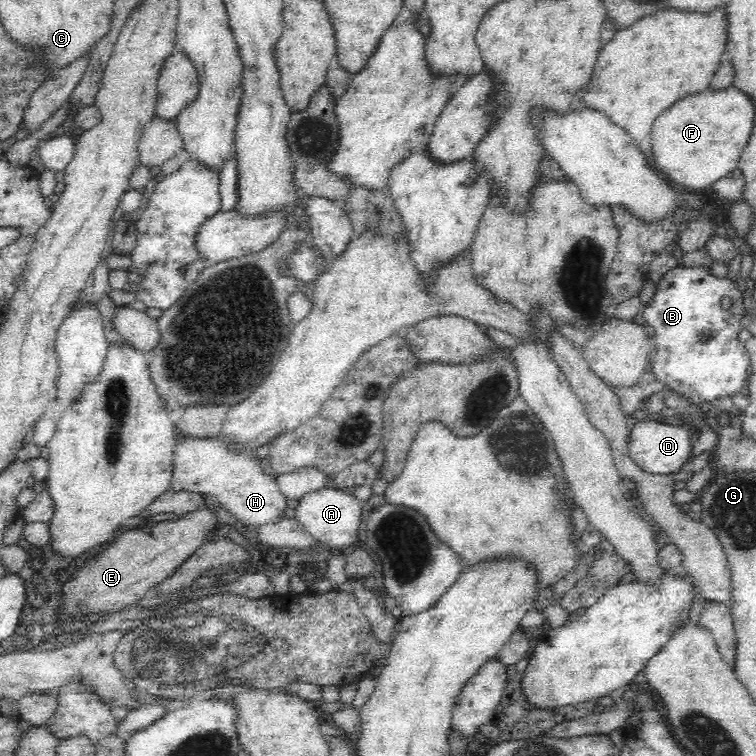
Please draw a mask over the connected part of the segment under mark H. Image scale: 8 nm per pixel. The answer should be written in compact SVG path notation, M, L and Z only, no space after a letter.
M175 431L173 443L174 474L166 495L183 491L208 494L244 526L256 527L284 516L287 499L277 486L277 476L262 470L260 458L250 447L238 447L226 437L198 438L180 435L180 431Z

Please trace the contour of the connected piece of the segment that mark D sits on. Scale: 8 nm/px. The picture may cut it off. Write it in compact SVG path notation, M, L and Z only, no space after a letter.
M640 416L631 422L629 436L629 455L632 461L650 474L681 473L681 468L692 456L693 441L690 439L692 429L684 426L668 425L656 421L642 419Z

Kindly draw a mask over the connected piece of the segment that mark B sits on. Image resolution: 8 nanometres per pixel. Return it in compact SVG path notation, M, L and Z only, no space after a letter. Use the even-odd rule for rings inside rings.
M674 267L669 270L657 282L653 297L642 304L640 314L646 320L646 324L655 330L652 353L652 371L659 381L667 382L674 392L686 400L688 408L698 406L709 406L714 400L720 398L734 398L738 390L742 390L750 371L750 355L746 349L746 343L740 340L741 330L740 319L743 317L744 306L742 305L742 292L738 283L727 278L716 278L708 267ZM730 295L736 306L732 310L724 310L720 300ZM707 332L710 335L710 342L702 344L699 341L700 335Z

